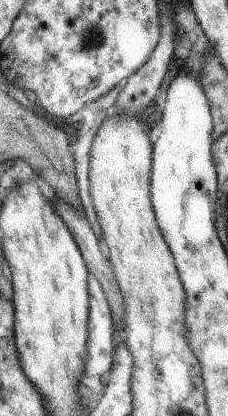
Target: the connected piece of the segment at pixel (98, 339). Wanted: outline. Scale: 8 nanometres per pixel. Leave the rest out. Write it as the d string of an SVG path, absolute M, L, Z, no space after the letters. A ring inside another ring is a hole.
M95 274L90 275L90 339L87 340L85 376L101 376L113 364L113 324L105 290Z

